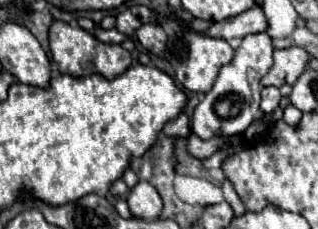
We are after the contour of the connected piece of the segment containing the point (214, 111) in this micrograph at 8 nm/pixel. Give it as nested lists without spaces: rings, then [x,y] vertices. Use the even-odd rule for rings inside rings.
[[[265,32],[249,34],[243,38],[243,44],[235,50],[233,60],[221,68],[217,82],[193,112],[191,130],[195,136],[199,136],[201,140],[209,140],[211,136],[243,134],[253,120],[263,116],[259,108],[261,78],[271,70],[273,64],[271,54],[273,54],[273,44]]]

